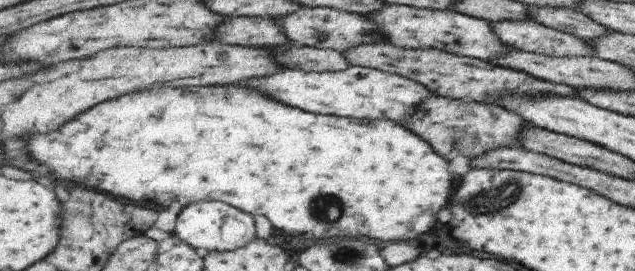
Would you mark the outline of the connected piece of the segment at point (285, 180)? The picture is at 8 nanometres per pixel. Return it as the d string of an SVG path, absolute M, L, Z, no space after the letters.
M216 85L200 86L200 88L164 88L164 90L142 90L136 94L122 96L118 100L110 100L106 104L94 106L92 110L84 112L78 122L72 120L64 128L60 128L54 134L46 136L32 136L28 140L28 148L32 156L48 164L52 172L56 172L64 180L76 180L80 184L86 184L110 194L116 194L118 198L128 198L134 202L154 202L161 206L166 206L168 194L172 194L180 204L192 204L192 202L202 202L202 200L224 200L244 212L250 214L260 214L270 218L274 225L284 232L293 236L312 236L318 242L324 238L374 238L374 240L386 240L386 242L398 242L398 240L414 240L426 232L430 232L438 224L438 214L440 210L450 202L450 194L454 190L454 176L450 172L450 162L442 158L433 149L432 144L428 144L424 138L411 131L406 125L392 122L392 120L356 120L356 118L340 118L340 116L320 116L320 114L310 114L300 110L300 140L298 140L298 110L292 106L284 106L276 102L274 98L266 96L256 90L246 90L237 85Z

